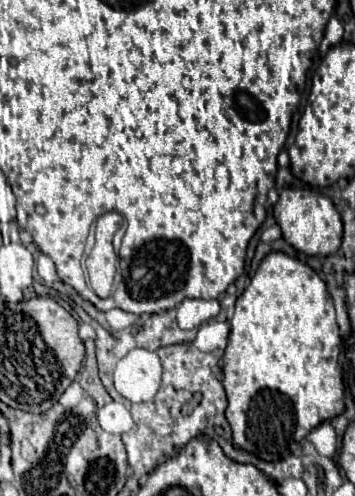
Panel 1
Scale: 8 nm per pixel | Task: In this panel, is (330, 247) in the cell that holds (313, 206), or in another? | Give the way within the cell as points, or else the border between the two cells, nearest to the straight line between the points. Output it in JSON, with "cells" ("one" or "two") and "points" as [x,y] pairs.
{"cells":"one","points":[[324,241]]}

